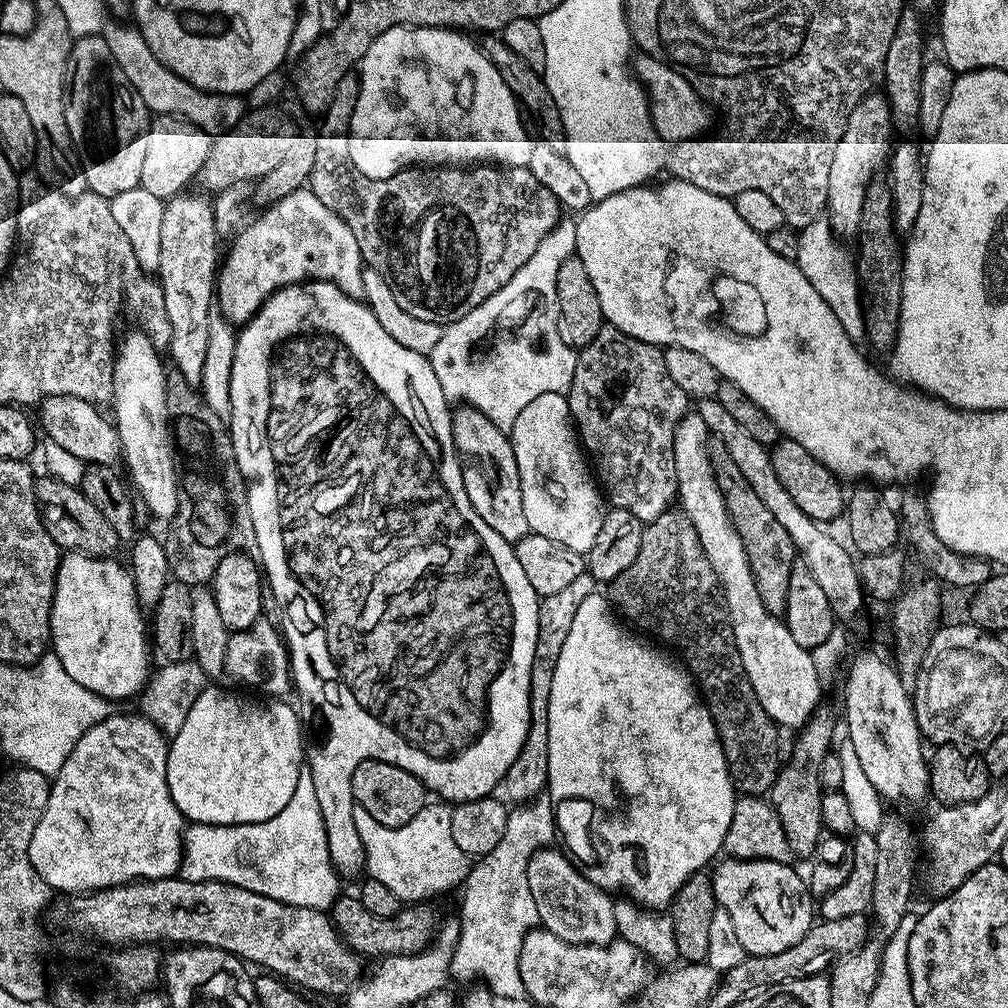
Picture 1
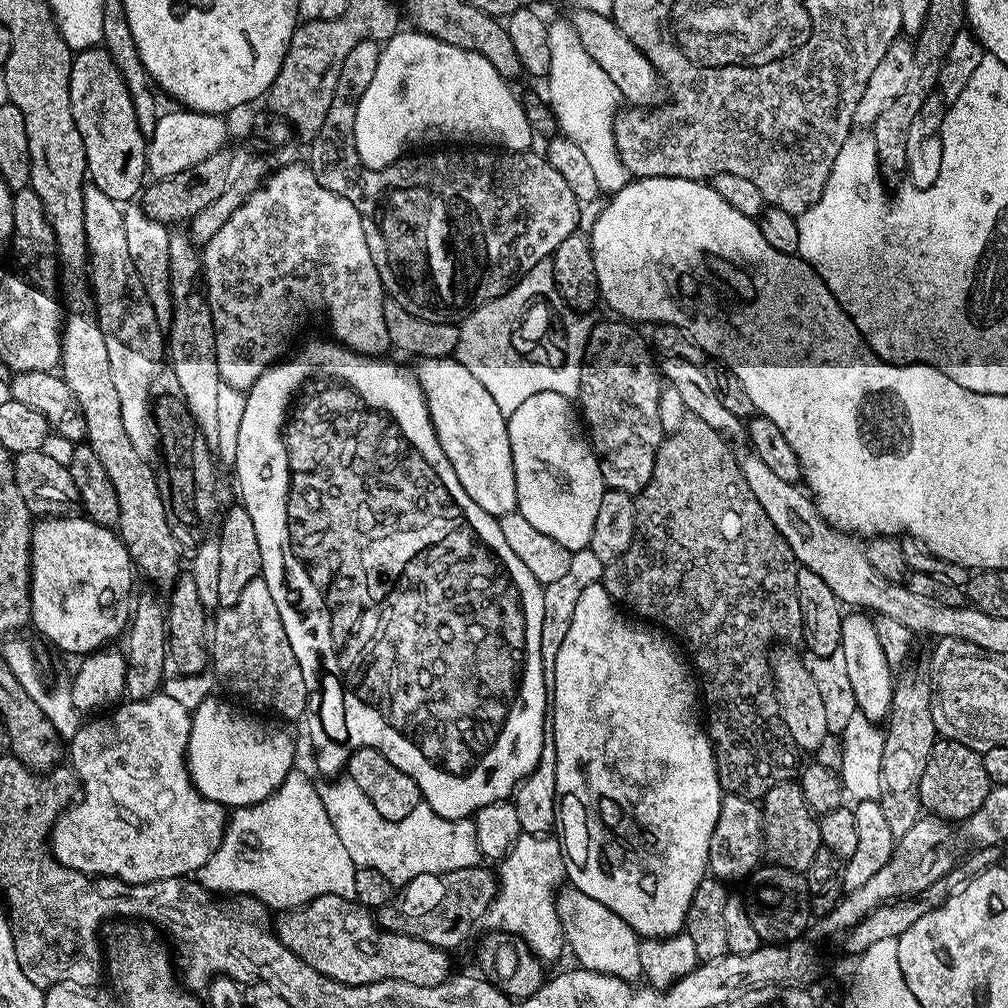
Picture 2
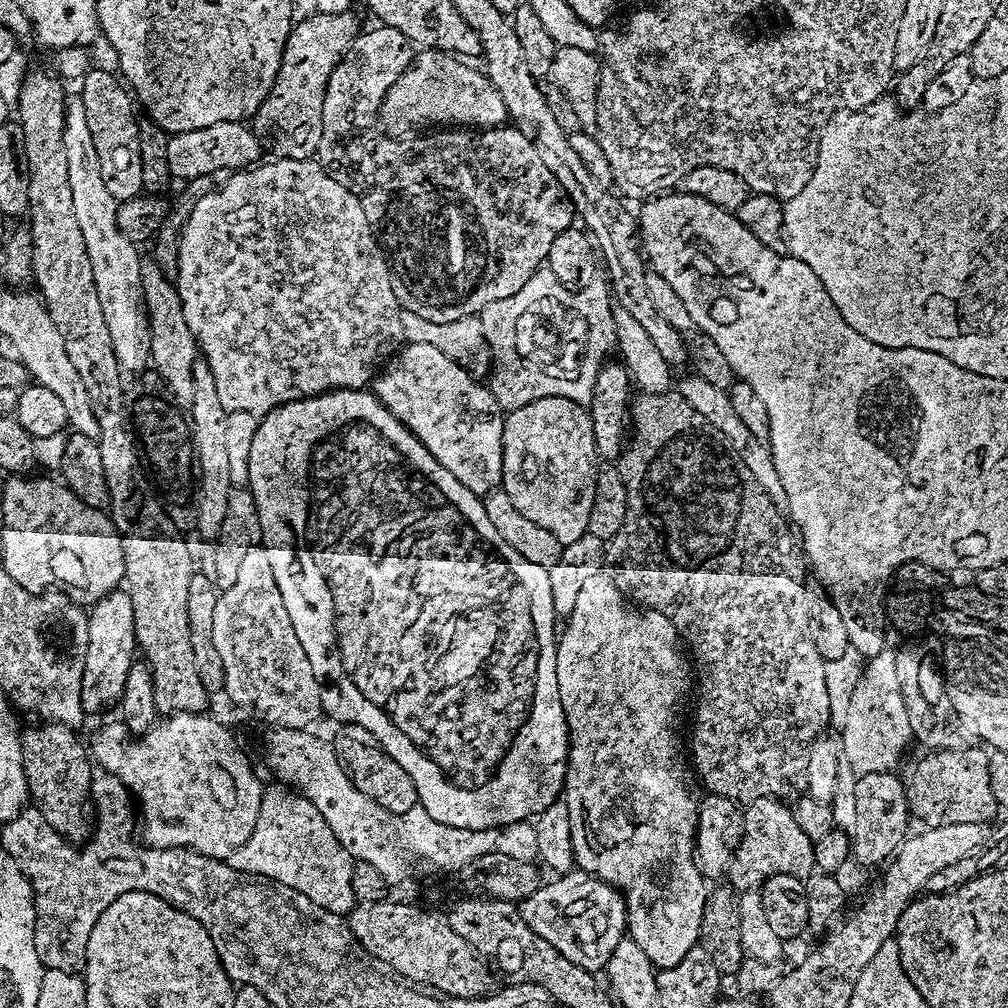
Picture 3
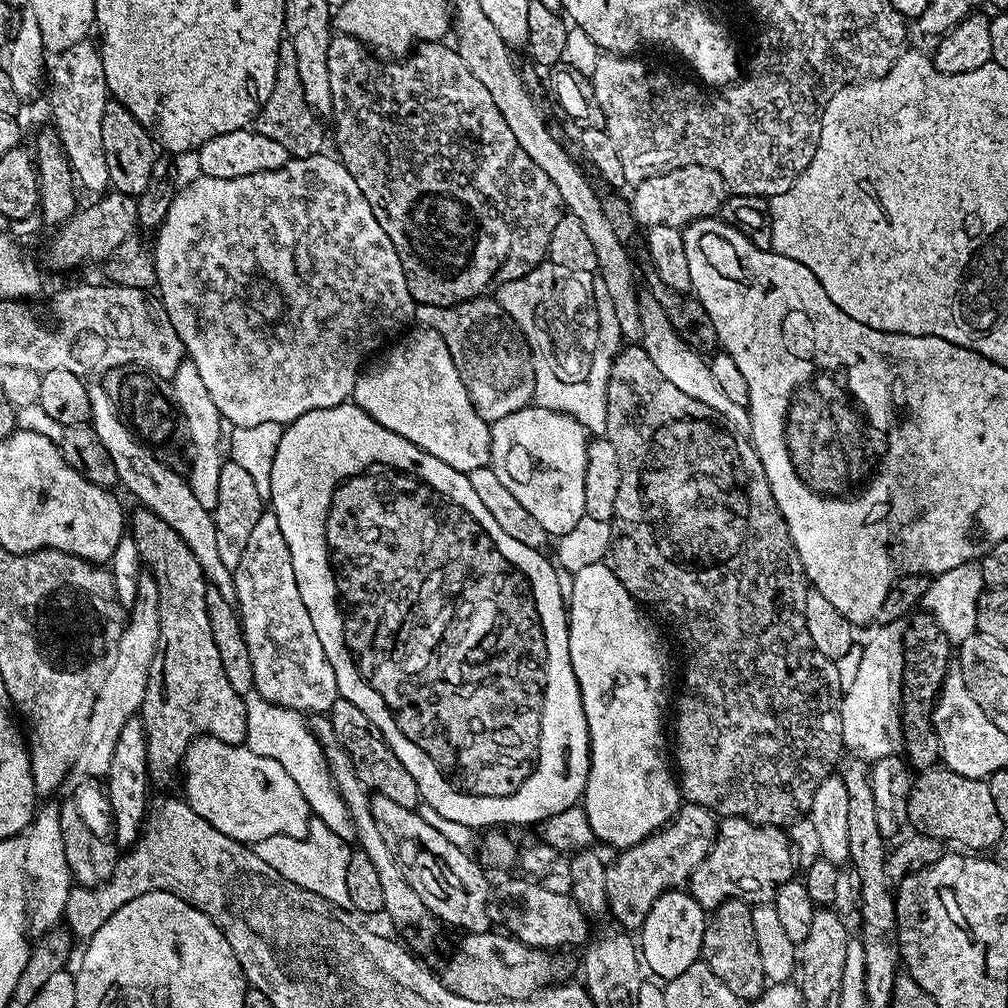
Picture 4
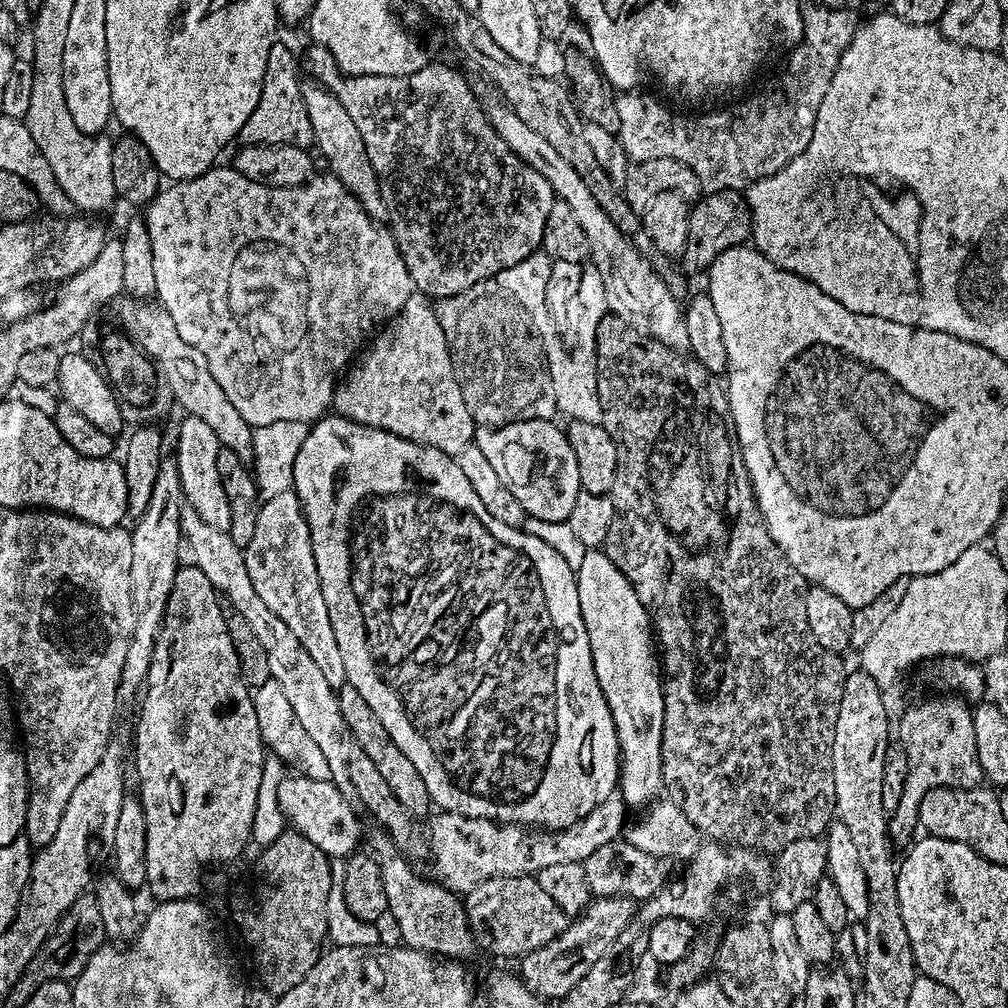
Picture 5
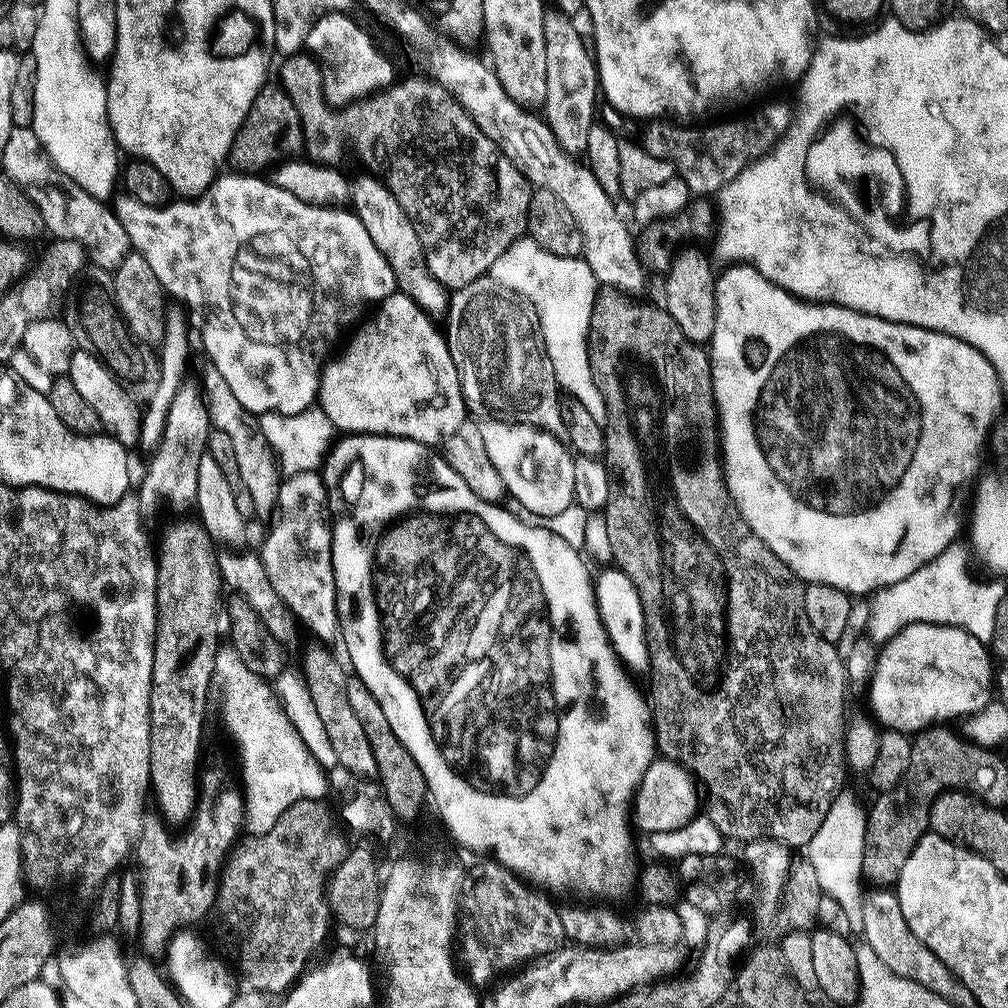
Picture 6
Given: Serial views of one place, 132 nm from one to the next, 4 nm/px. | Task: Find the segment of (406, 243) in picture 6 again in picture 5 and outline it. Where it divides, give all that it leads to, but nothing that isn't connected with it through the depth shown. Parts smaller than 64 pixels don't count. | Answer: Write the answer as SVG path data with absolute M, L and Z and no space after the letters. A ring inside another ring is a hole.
M308 78L300 85L302 102L306 102L306 114L310 114L310 126L315 147L320 147L324 160L328 163L327 171L341 180L344 188L364 208L364 213L377 222L383 222L388 216L388 204L385 189L380 177L368 157L366 142L362 142L362 134L358 126L354 126L354 118L342 106L342 102L320 83ZM384 196L385 200L384 201ZM388 203L388 204L387 204Z

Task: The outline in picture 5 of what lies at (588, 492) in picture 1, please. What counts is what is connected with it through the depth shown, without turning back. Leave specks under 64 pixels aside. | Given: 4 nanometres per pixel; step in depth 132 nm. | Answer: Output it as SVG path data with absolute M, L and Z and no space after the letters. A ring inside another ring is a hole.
M520 419L500 427L477 427L474 443L528 516L562 523L574 510L574 498L580 496L582 489L574 450L570 450L567 435L554 425L552 420Z

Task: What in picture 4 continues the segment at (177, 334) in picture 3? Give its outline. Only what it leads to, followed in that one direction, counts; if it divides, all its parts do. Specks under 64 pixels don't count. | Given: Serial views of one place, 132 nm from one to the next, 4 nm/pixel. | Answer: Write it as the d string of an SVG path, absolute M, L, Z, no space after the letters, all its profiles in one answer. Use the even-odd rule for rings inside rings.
M191 362L178 366L178 370L170 378L170 384L172 384L170 400L176 413L176 426L186 450L188 485L203 509L215 511L218 502L218 476L224 463L223 451L222 454L220 452L220 436L222 426L224 427L223 416L220 415L214 400L210 398L206 385L202 383L202 374L198 374L198 370Z

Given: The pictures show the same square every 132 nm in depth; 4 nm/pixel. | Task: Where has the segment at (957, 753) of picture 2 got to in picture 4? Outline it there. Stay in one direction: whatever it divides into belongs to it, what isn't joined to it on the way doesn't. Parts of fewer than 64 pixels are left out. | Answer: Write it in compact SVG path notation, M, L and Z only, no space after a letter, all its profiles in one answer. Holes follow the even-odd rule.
M943 766L923 769L913 779L912 789L908 792L908 824L913 833L941 842L949 840L952 843L949 845L964 850L995 849L1006 836L1006 826L1002 818L998 818L987 783L954 774Z

